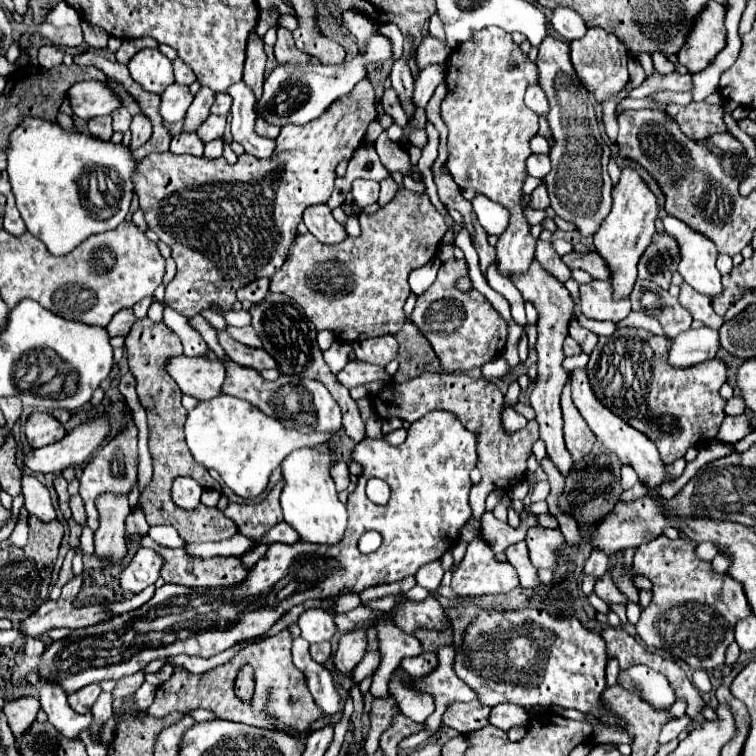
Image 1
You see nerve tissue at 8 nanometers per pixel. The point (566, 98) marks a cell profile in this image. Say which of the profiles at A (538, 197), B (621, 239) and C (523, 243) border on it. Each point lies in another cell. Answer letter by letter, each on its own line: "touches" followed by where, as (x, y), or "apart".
A: touches (546, 191)
B: touches (609, 211)
C: touches (536, 71)

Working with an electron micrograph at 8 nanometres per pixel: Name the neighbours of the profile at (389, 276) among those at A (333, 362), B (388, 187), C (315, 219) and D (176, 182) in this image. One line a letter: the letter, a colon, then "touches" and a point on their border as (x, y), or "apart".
A: touches (344, 340)
B: touches (390, 200)
C: touches (325, 242)
D: touches (285, 257)

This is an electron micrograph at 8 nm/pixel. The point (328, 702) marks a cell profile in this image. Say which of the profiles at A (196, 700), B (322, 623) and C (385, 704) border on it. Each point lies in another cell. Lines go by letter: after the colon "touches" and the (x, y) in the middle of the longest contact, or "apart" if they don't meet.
A: touches (305, 678)
B: touches (305, 639)
C: apart

